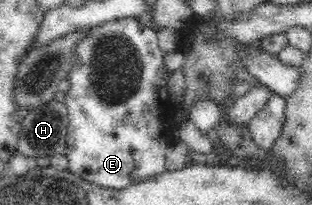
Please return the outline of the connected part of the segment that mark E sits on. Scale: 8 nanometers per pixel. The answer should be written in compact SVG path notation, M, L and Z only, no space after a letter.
M133 18L94 26L91 35L83 38L74 57L78 65L67 77L71 86L64 101L69 114L64 155L72 175L98 187L124 189L167 170L164 153L172 142L175 113L182 110L182 104L172 101L168 94L170 73L164 67L164 54L158 47L156 31L140 26Z

